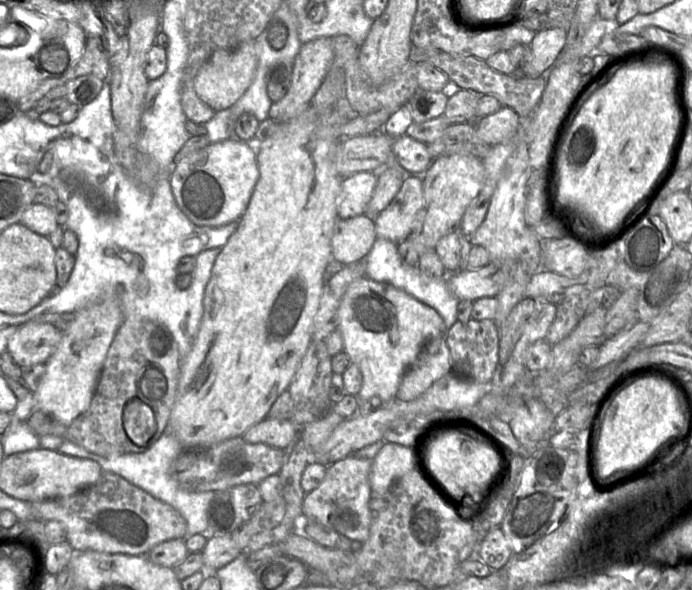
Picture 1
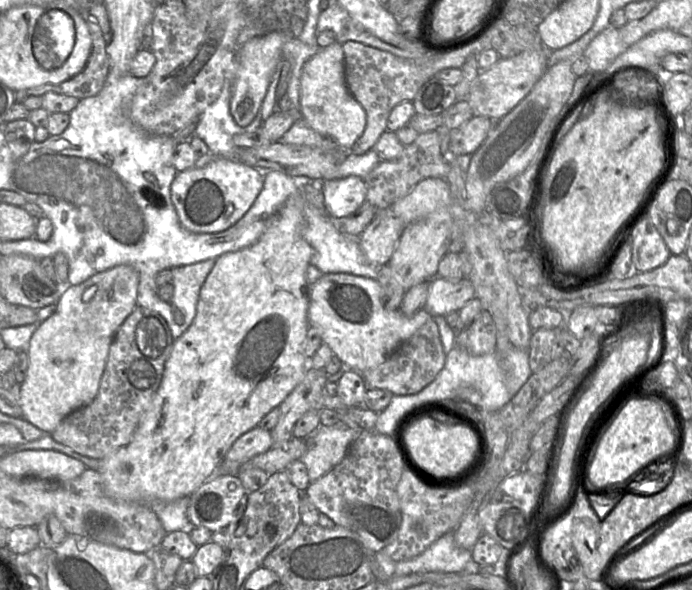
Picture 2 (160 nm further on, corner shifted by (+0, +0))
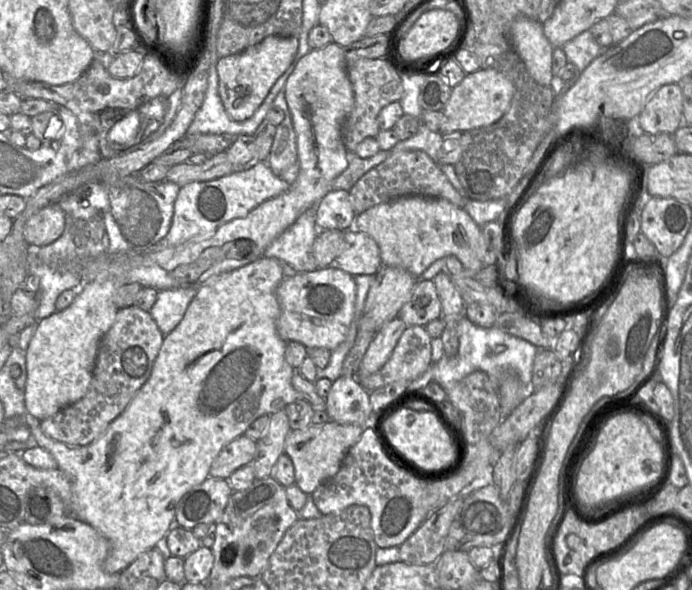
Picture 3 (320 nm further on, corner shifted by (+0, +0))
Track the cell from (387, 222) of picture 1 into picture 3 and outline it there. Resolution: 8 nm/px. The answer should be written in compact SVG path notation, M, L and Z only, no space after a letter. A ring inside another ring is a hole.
M351 228L344 232L344 248L331 266L357 276L376 275L383 265L377 243L369 235Z

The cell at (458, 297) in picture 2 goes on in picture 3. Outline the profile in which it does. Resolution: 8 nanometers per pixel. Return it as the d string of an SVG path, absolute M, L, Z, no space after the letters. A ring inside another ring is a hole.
M418 279L410 300L403 305L398 317L407 327L425 327L429 322L442 318L441 303L433 280Z

